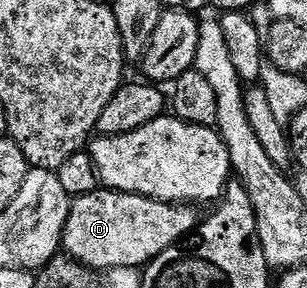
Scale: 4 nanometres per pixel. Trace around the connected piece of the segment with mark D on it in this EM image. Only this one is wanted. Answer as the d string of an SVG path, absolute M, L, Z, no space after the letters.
M100 190L93 194L74 197L71 213L65 222L62 251L72 260L79 261L92 270L110 270L112 268L138 268L156 260L165 250L169 250L181 240L186 240L201 223L200 209L189 204L170 204L154 200L148 196L138 196L132 192L113 192Z

